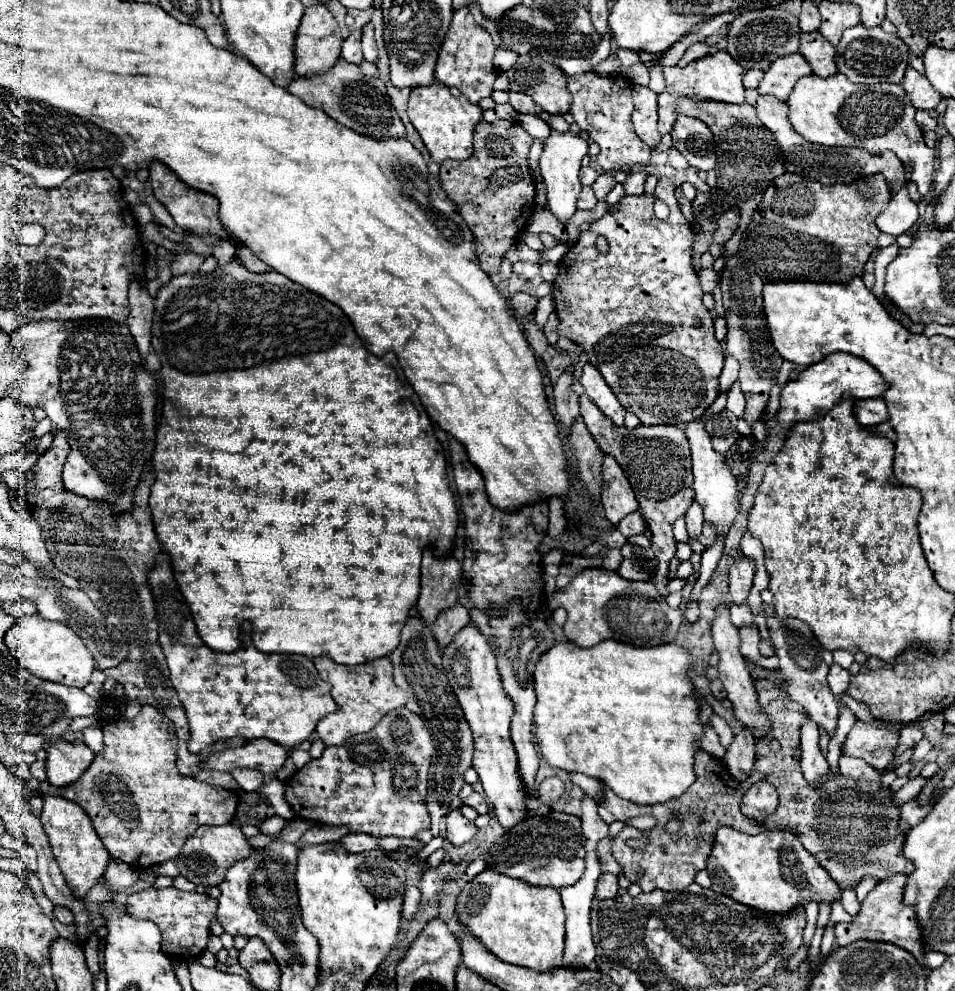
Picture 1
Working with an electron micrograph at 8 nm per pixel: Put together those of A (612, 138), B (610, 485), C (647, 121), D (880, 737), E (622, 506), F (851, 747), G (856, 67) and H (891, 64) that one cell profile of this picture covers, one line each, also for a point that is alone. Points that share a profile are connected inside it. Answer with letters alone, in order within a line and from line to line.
A
B E
C
D F
G H

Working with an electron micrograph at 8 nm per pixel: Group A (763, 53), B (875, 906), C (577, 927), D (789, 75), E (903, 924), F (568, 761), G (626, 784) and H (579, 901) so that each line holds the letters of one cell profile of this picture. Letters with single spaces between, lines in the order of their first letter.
A
B E
C H
D
F G

